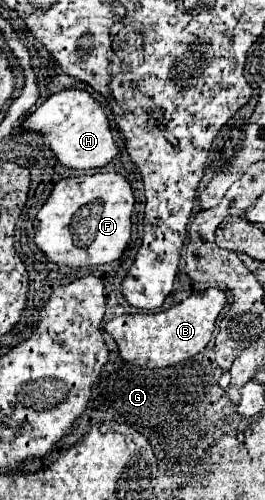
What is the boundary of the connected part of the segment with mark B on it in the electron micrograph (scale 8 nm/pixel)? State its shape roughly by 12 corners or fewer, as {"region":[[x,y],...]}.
{"region":[[218,287],[104,331],[124,361],[170,367],[196,355],[226,305]]}

